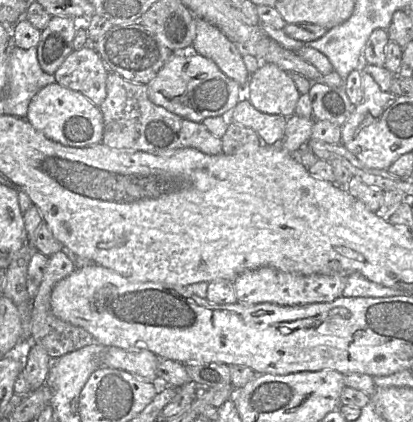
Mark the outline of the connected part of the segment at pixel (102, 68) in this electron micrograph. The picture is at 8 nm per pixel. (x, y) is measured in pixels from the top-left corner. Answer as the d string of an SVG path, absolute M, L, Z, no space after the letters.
M92 45L73 50L54 73L55 81L68 89L78 91L96 106L106 97L109 70Z

